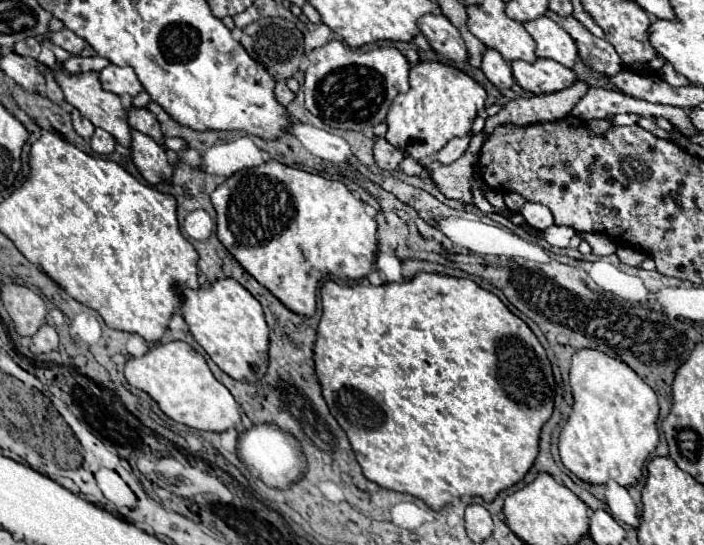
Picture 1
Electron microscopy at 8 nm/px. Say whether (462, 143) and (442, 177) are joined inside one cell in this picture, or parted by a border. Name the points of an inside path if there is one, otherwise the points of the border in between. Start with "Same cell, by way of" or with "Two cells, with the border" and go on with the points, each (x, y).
Two cells, with the border (436, 156), (445, 165), (453, 163), (453, 161), (456, 161), (465, 154), (465, 151), (467, 151), (471, 144), (472, 135)

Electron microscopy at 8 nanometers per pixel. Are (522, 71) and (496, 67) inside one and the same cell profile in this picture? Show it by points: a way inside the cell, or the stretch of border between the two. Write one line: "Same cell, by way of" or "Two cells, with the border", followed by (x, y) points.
Two cells, with the border (509, 63), (511, 66), (511, 71), (513, 72), (513, 79), (515, 85)

